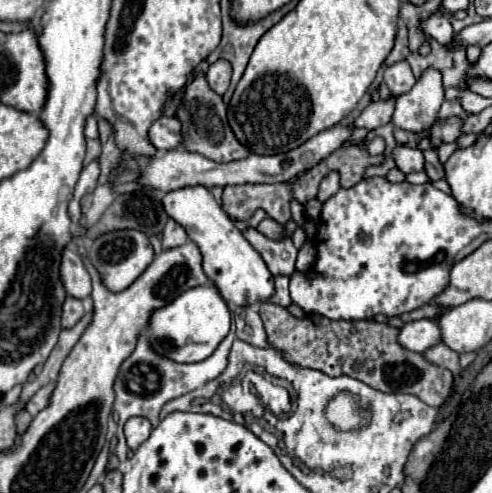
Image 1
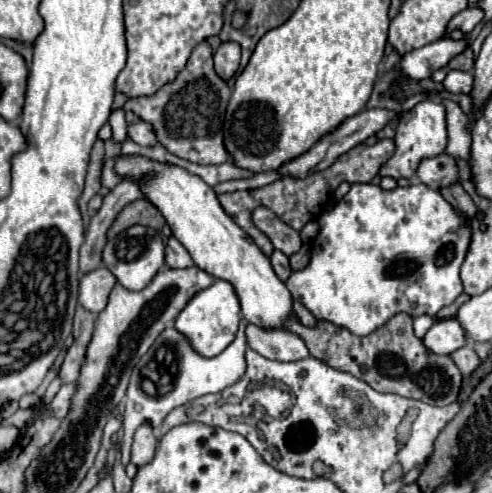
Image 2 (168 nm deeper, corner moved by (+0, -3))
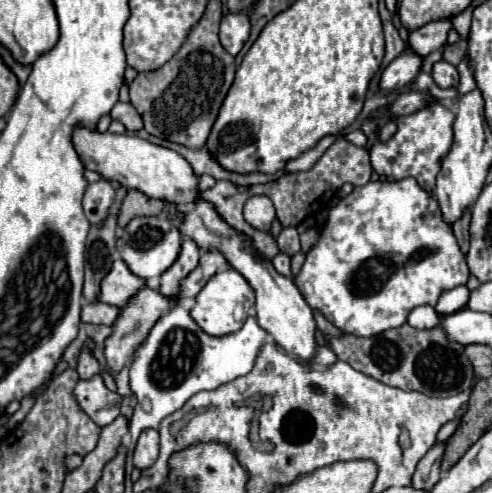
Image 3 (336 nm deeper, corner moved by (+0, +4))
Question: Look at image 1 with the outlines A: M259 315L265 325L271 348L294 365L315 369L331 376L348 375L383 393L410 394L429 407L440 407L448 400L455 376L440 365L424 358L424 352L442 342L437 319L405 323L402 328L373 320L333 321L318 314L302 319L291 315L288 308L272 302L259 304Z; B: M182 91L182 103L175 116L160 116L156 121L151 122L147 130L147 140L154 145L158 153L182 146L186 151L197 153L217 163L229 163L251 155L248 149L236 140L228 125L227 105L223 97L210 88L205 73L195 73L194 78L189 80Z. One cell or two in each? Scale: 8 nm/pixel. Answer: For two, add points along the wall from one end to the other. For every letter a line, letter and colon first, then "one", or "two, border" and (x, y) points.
A: two, border (400, 329), (397, 334), (397, 340), (407, 348), (422, 354)
B: two, border (175, 116), (181, 125), (182, 145)

